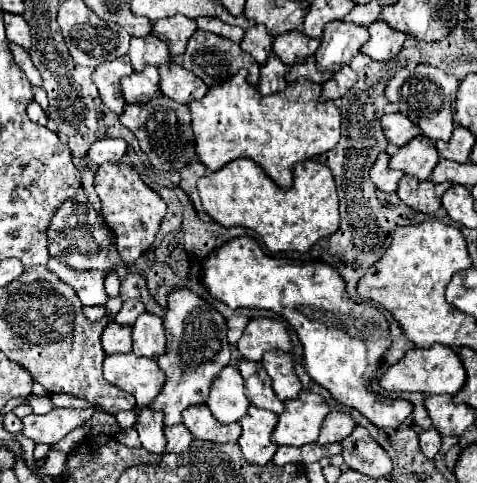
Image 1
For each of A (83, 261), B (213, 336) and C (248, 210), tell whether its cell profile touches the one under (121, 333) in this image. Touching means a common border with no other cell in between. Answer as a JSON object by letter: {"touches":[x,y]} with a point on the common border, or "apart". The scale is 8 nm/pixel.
{"A":"apart","B":"apart","C":"apart"}

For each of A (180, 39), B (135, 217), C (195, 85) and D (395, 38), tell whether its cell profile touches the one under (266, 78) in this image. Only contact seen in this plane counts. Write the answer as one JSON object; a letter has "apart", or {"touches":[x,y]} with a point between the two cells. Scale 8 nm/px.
{"A":"apart","B":"apart","C":"apart","D":"apart"}

